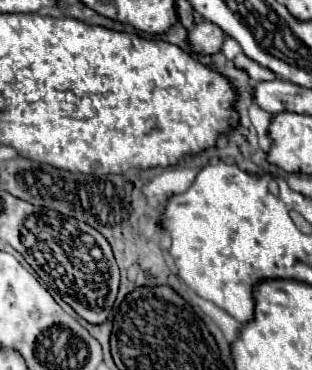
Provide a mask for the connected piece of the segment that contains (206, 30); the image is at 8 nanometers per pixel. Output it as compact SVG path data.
M203 20L193 30L189 30L187 42L195 54L209 54L211 56L211 54L221 52L221 46L225 42L225 34L217 24Z

